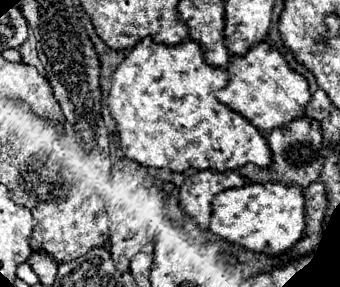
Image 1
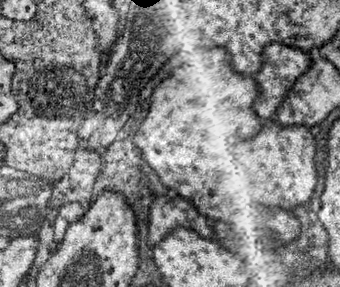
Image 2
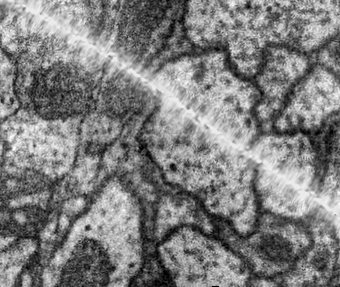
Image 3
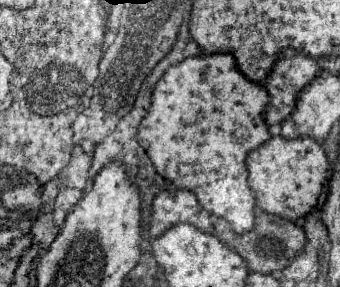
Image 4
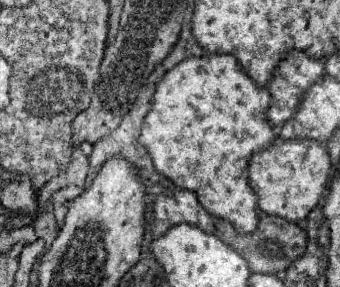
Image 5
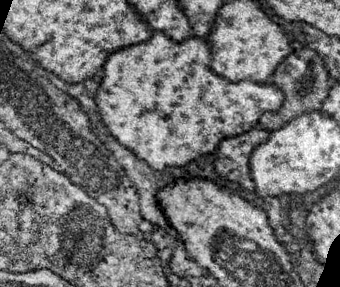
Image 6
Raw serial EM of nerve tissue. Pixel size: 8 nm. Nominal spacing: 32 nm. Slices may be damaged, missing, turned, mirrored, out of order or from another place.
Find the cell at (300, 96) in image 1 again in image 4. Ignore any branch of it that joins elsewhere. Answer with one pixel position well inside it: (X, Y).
(288, 176)

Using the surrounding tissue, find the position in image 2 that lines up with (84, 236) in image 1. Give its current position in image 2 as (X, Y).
(44, 158)

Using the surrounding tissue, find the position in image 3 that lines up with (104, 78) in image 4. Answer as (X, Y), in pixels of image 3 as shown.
(110, 81)

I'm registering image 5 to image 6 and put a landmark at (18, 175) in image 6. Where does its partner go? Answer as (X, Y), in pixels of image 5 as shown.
(88, 12)

